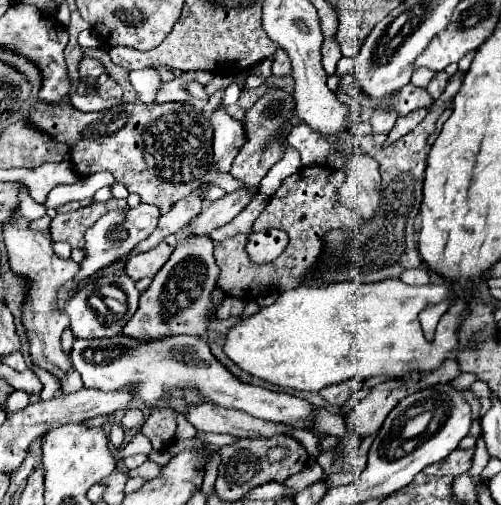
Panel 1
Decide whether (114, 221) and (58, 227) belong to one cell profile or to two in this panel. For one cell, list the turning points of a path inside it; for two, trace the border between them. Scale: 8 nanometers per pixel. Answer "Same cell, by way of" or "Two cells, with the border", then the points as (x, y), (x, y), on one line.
Two cells, with the border (83, 248), (83, 245), (85, 245), (85, 233), (102, 216), (104, 216), (106, 212), (112, 210), (122, 211), (123, 209), (129, 208)

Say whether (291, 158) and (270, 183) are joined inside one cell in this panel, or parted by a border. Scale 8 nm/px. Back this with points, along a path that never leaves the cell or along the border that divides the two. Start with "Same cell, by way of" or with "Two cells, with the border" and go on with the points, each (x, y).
Same cell, by way of (278, 171)

